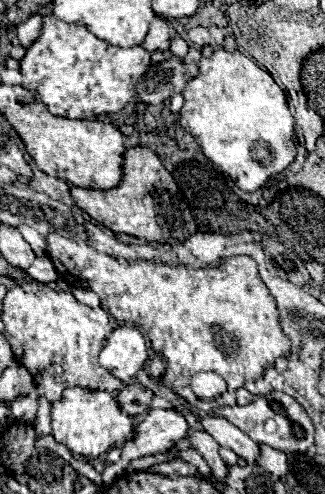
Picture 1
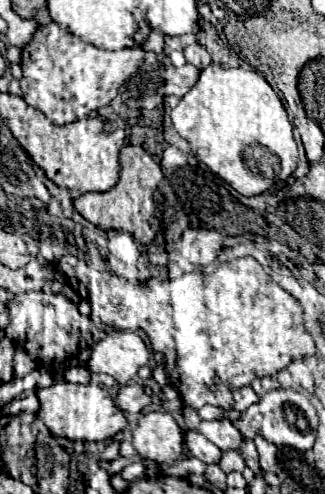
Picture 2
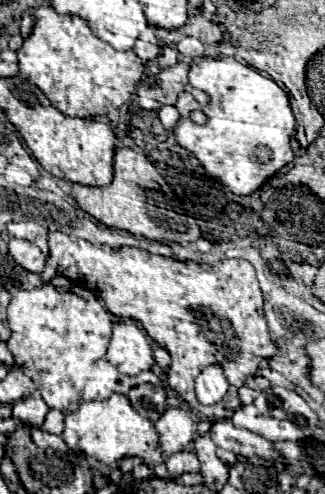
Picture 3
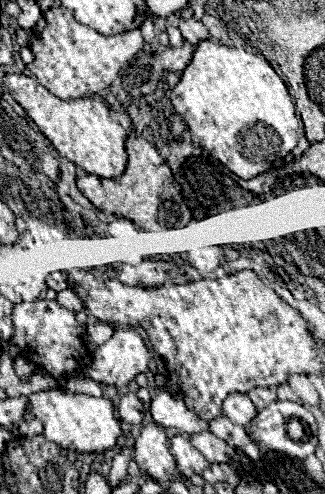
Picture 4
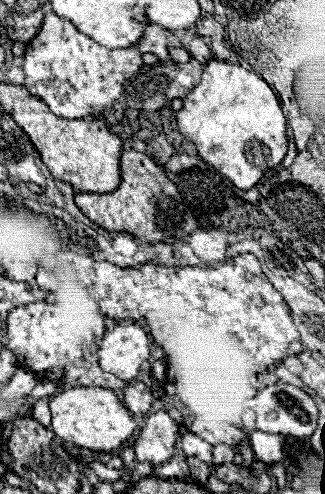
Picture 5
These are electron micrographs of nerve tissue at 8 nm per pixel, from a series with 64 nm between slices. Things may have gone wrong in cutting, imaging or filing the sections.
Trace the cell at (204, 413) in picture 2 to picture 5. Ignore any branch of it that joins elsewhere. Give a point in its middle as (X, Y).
(281, 409)

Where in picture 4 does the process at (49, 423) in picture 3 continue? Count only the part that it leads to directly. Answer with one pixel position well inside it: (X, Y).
(31, 428)

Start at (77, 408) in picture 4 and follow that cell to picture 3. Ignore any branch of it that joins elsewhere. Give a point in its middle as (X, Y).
(111, 430)

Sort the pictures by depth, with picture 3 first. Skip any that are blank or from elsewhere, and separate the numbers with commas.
3, 1, 5, 2, 4

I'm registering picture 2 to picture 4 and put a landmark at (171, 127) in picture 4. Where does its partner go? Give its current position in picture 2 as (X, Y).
(168, 138)

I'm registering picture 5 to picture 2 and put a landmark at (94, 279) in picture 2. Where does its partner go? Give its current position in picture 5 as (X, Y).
(94, 275)

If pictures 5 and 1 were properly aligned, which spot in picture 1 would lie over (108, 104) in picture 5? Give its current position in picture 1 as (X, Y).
(115, 103)

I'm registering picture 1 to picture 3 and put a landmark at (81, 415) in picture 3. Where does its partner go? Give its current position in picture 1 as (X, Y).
(72, 415)

